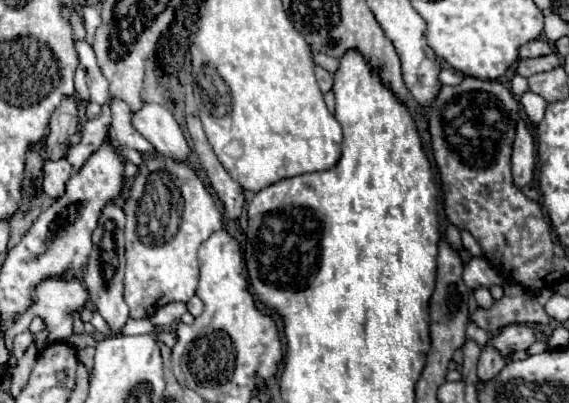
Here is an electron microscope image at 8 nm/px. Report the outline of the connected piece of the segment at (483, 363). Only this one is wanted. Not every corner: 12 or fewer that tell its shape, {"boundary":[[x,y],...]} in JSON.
{"boundary":[[487,342],[481,348],[477,376],[481,382],[497,376],[505,358]]}

